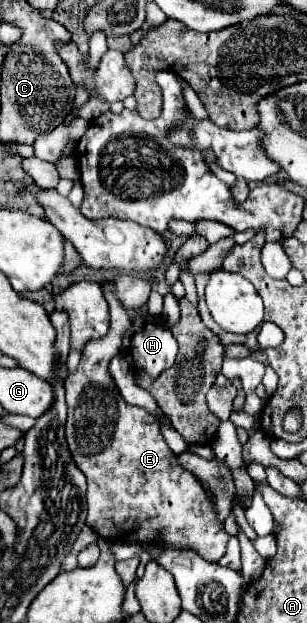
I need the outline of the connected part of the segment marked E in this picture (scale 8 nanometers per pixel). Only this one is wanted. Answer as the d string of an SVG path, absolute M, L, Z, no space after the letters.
M104 280L101 286L109 305L110 331L106 337L88 343L88 347L82 351L82 361L78 369L66 379L66 441L74 463L88 479L88 527L94 529L98 537L112 543L188 547L200 553L206 561L216 563L224 557L230 535L224 531L224 521L218 517L214 501L210 499L204 485L190 471L176 463L176 453L162 437L160 421L146 409L128 405L108 373L108 363L116 353L120 353L122 337L132 327L132 321L124 307L118 303L111 281Z

